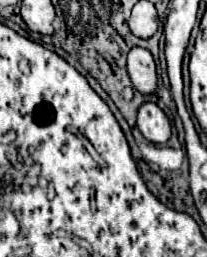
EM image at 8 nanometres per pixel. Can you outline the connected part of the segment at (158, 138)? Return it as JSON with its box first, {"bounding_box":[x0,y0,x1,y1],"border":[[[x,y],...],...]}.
{"bounding_box":[137,102,171,144],"border":[[[145,102],[139,108],[139,116],[137,116],[137,128],[141,130],[141,134],[153,142],[153,144],[165,144],[171,138],[171,124],[169,118],[165,116],[165,112],[153,104],[153,102]]]}

